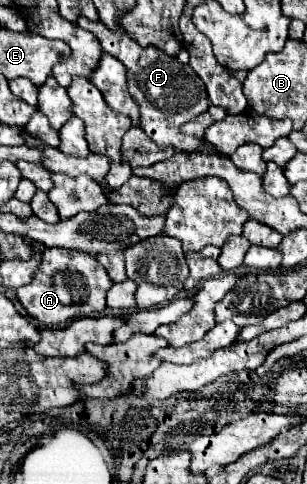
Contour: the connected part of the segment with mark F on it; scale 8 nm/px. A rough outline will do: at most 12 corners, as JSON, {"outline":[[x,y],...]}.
{"outline":[[100,21],[78,25],[124,63],[140,127],[162,147],[196,151],[182,123],[210,107],[190,65]]}

